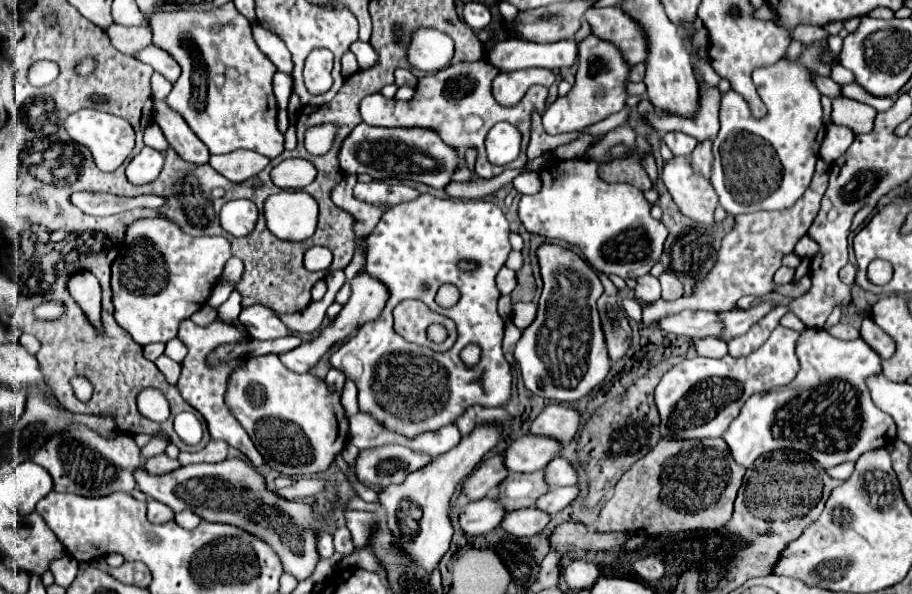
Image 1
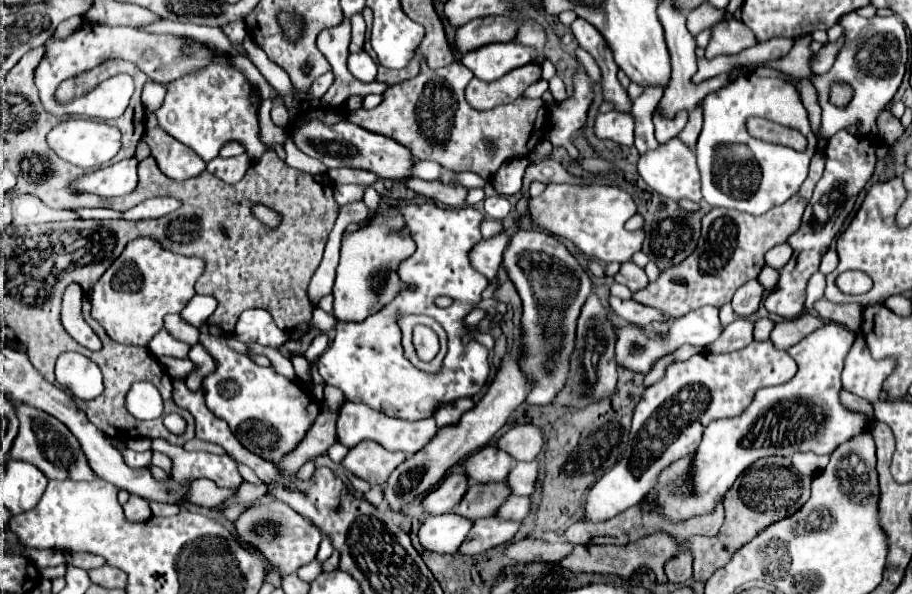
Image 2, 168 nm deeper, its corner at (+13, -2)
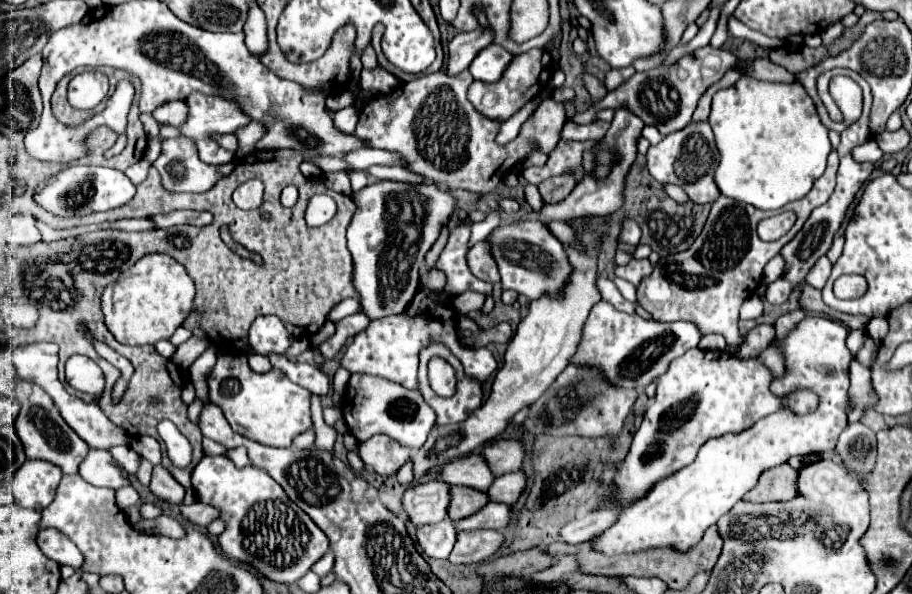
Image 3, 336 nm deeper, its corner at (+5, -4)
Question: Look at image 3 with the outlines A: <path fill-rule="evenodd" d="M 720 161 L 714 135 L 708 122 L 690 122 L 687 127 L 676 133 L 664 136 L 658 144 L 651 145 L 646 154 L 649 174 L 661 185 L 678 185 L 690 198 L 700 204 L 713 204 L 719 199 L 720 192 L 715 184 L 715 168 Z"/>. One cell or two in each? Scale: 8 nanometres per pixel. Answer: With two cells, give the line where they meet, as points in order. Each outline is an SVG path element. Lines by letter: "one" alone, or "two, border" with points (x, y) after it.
A: one

